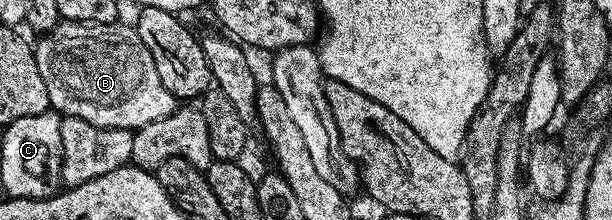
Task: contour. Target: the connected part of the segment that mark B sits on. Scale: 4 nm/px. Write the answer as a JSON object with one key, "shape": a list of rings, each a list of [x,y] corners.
{"shape":[[[60,21],[54,30],[45,32],[39,38],[42,39],[39,43],[33,44],[36,65],[40,69],[40,77],[44,77],[53,110],[63,116],[75,115],[97,127],[115,127],[125,131],[160,121],[160,117],[172,114],[176,109],[176,100],[168,89],[164,89],[164,81],[160,81],[160,73],[156,73],[152,53],[148,53],[144,41],[140,41],[137,30],[133,26],[125,27],[124,23],[100,25]]]}

